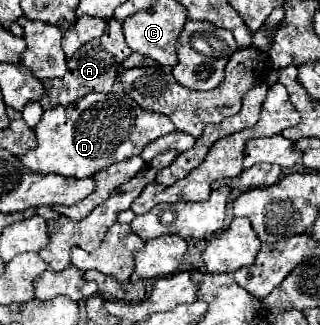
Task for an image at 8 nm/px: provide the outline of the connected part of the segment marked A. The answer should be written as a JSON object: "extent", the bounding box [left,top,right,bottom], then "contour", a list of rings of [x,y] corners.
{"extent":[40,20,132,110],"contour":[[[108,20],[108,26],[104,30],[104,34],[96,40],[90,40],[88,44],[84,44],[72,58],[68,58],[68,70],[62,78],[50,78],[44,80],[44,96],[40,98],[40,104],[44,110],[54,108],[58,104],[68,106],[72,102],[76,102],[78,98],[84,98],[90,92],[112,92],[112,84],[116,82],[116,74],[122,66],[122,62],[132,54],[132,50],[128,50],[128,44],[124,42],[124,34],[122,34],[122,26],[118,20]]]}

